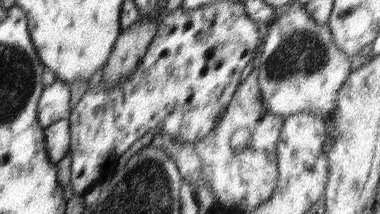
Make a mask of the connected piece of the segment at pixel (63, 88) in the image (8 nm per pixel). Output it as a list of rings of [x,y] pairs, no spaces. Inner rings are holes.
[[[63,81],[45,86],[37,103],[37,119],[44,129],[70,117],[70,88]]]

